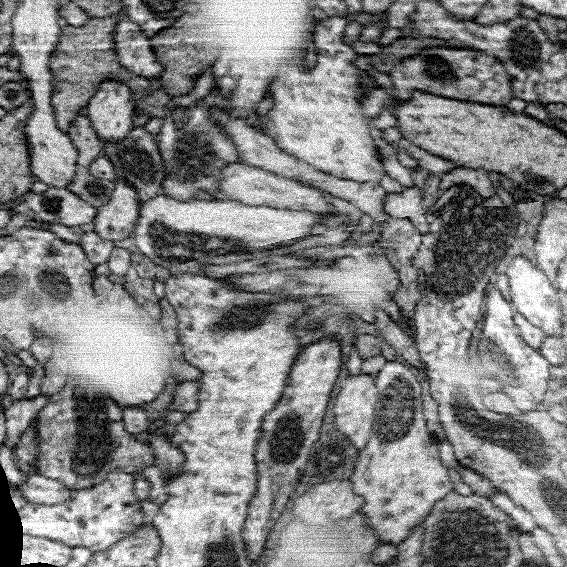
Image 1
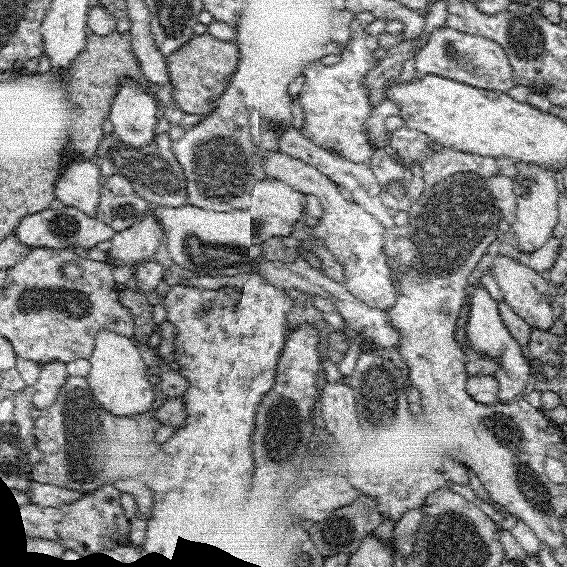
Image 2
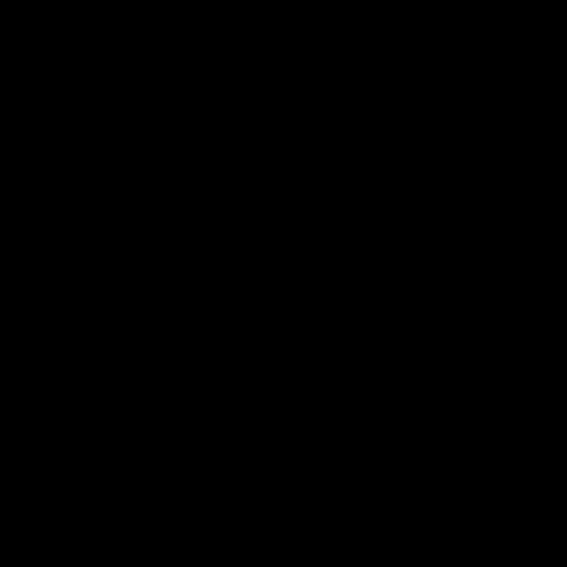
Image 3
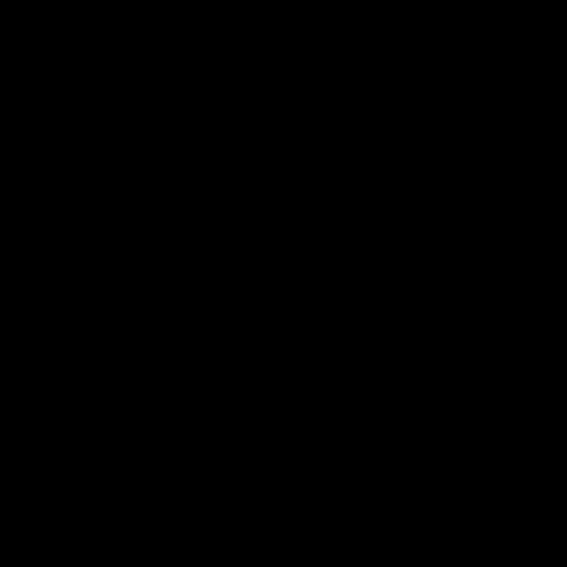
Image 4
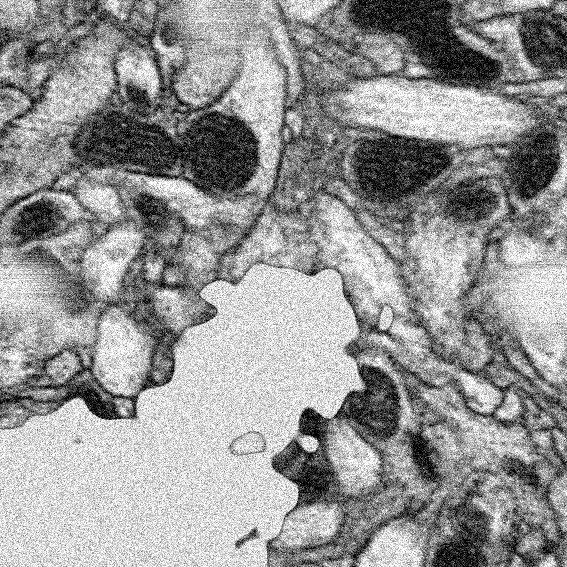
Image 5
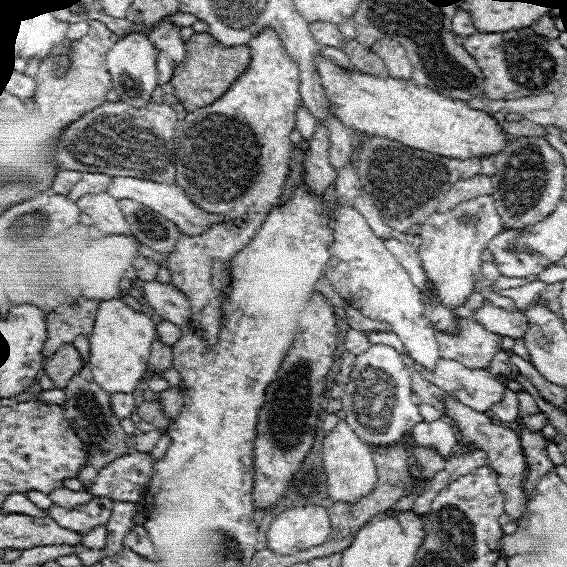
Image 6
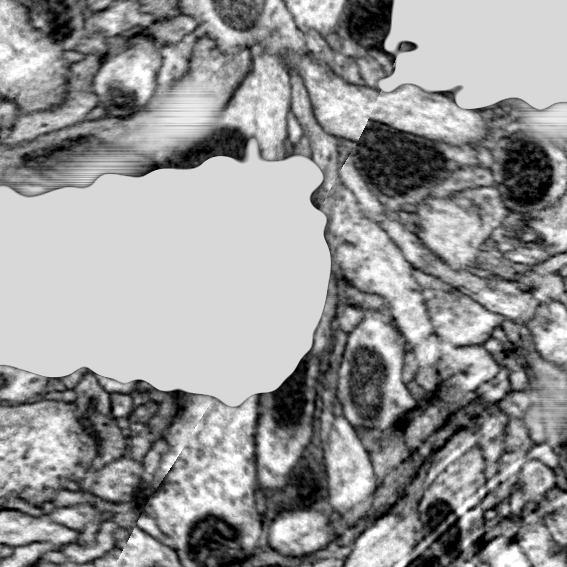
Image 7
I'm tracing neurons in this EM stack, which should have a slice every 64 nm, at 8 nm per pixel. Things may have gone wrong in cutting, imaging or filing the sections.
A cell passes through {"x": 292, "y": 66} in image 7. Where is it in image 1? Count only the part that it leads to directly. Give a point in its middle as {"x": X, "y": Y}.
{"x": 480, "y": 137}

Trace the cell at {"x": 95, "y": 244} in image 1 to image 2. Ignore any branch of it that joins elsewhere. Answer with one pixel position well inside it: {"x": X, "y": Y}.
{"x": 122, "y": 275}

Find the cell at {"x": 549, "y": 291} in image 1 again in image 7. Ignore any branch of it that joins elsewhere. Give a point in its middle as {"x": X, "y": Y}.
{"x": 552, "y": 327}

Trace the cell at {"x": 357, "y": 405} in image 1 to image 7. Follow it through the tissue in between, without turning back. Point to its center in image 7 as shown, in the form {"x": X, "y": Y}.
{"x": 352, "y": 485}

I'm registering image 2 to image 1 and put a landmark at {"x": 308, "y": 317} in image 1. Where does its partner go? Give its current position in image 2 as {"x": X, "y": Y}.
{"x": 282, "y": 312}

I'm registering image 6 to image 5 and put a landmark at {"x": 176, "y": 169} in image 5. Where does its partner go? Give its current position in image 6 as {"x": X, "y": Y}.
{"x": 170, "y": 176}

